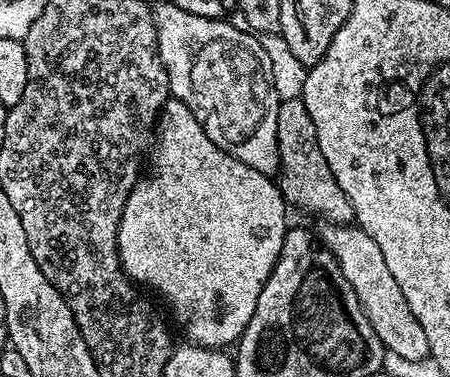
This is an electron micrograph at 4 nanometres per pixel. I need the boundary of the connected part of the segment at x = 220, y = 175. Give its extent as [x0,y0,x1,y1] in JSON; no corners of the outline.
[117,97,287,349]

